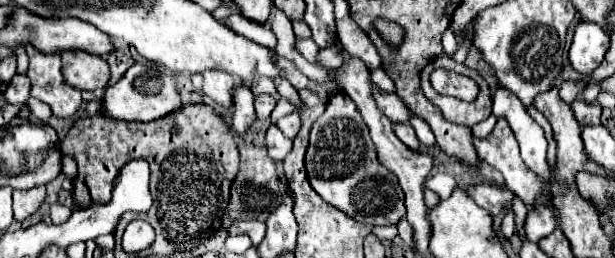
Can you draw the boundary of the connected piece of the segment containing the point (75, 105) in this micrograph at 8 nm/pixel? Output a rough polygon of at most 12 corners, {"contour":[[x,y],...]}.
{"contour":[[27,47],[31,97],[57,117],[81,107],[81,91],[65,83],[61,55]]}

